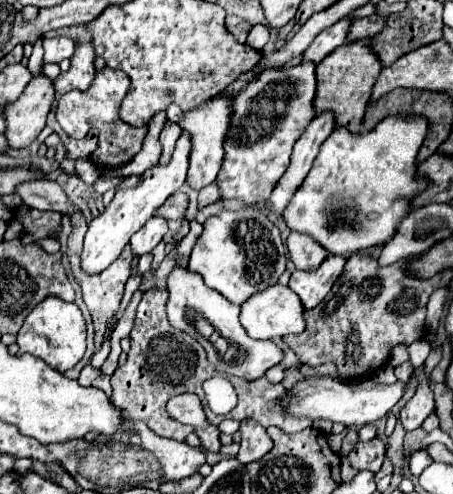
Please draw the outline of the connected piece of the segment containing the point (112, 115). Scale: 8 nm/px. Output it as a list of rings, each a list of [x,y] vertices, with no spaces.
[[[105,66],[103,70],[97,70],[95,80],[85,94],[83,92],[67,92],[59,100],[59,106],[55,112],[57,122],[61,124],[61,128],[69,136],[81,136],[81,132],[85,132],[85,128],[97,128],[99,130],[99,146],[97,146],[95,154],[91,156],[95,166],[119,168],[119,166],[127,164],[141,150],[147,128],[145,126],[133,128],[129,124],[125,124],[117,114],[119,104],[125,98],[127,90],[129,90],[129,76],[121,70],[113,70],[113,68]]]

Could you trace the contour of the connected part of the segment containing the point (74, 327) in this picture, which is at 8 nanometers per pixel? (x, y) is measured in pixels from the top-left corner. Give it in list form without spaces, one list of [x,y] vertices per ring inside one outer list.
[[[49,296],[37,308],[33,308],[25,318],[17,334],[17,344],[19,344],[19,352],[29,352],[41,358],[43,362],[47,362],[51,368],[59,372],[67,372],[85,354],[85,318],[75,304]]]

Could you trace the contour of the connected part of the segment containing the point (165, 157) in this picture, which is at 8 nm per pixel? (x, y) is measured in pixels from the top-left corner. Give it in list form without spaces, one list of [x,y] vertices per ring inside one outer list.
[[[168,120],[159,137],[159,142],[162,146],[162,153],[159,158],[159,164],[166,165],[169,163],[180,134],[180,127],[176,123]]]

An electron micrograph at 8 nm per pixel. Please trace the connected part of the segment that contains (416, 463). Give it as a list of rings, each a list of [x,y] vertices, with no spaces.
[[[423,450],[423,452],[413,452],[411,458],[409,458],[409,470],[411,470],[411,476],[419,476],[423,472],[425,466],[431,464],[431,456]]]

